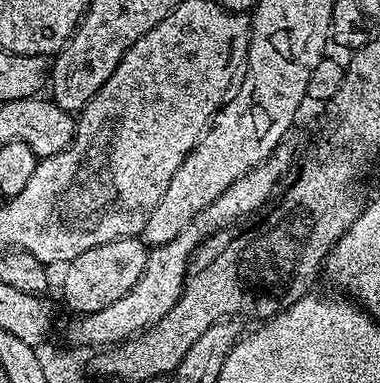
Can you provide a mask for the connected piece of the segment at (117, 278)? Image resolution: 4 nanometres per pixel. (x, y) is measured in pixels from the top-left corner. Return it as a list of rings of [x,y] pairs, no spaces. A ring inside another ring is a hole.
[[[138,237],[113,240],[109,244],[89,248],[89,252],[81,252],[81,256],[77,256],[72,262],[66,263],[64,269],[67,270],[63,274],[64,304],[69,309],[76,310],[76,315],[79,316],[101,312],[101,308],[109,308],[109,304],[121,300],[121,296],[125,296],[125,292],[129,292],[129,288],[133,288],[133,284],[137,284],[137,280],[141,280],[141,272],[145,272],[148,253],[147,243]]]

